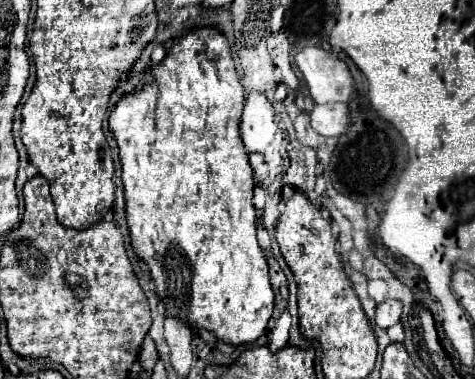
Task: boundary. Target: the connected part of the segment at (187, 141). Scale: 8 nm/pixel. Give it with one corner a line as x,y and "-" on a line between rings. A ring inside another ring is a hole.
213,27
195,29
187,35
179,37
171,51
167,53
165,61
151,67
151,73
155,77
155,83
141,85
137,93
125,95
117,107
109,113
109,129
117,141
119,147
119,159
121,159
121,179
125,189
125,213
127,213
127,225
131,235
131,247
135,255
147,263
149,273
155,281
155,293
159,301
165,305
165,313
171,317
181,319
191,331
211,331
219,341
227,345
245,345
257,341
267,327
267,321
273,313
273,289
269,283
269,267
265,261
265,255
257,243
257,223
255,223
255,209
253,209
253,169
247,159
247,151
243,147
241,135
239,135
239,121
243,111
243,87
239,83
239,75
233,65
231,49
223,33
219,33

